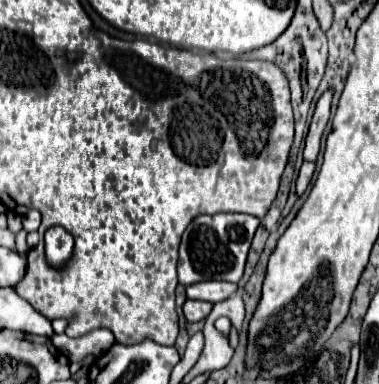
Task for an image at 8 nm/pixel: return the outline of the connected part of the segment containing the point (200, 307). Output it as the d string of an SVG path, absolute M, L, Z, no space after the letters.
M188 299L184 303L184 317L186 317L186 321L206 319L210 311L212 311L212 303L208 303L208 301L190 301Z

